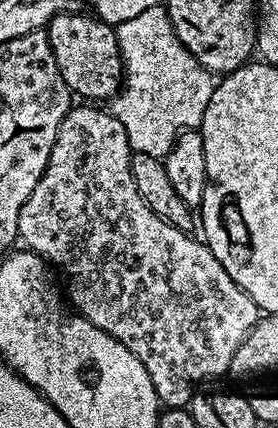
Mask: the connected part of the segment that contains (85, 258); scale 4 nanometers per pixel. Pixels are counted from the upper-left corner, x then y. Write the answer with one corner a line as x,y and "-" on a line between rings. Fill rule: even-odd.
75,106
64,117
62,128
58,130
56,154
51,158
49,165
46,166
46,171
42,174
42,179
36,185
36,189
30,194
28,201
20,209
18,234
21,242
26,242
23,244
29,250
35,251
37,255
42,256
46,260
47,264
53,265
55,268
58,266
66,274
66,287
64,283
64,291
72,304
73,310
77,314
83,315
88,321
92,321
92,325
96,325
100,329
107,331
112,337
116,337
116,341
124,344
142,362
144,369
148,369
148,377
152,377
152,385
158,394
159,404
163,408
186,407
190,402
192,388
198,385
193,385
193,383
198,383
201,379
208,378
209,375
222,375
229,367
231,370
238,354
238,348
246,342
246,336
249,335
251,329
260,318
259,309
239,289
236,281
232,281
232,277
228,277
224,265
220,265
220,261
216,261
216,257
210,252
210,248
206,246
205,242
198,240
197,243
196,240
190,239
194,237
191,237
187,232
182,231
178,227
172,226
165,219
161,219
152,209
148,209
144,197
140,197
140,193
136,189
130,138
126,135
126,130
122,127
121,121
115,119
109,110
97,111
94,108
97,106
82,106
86,107

